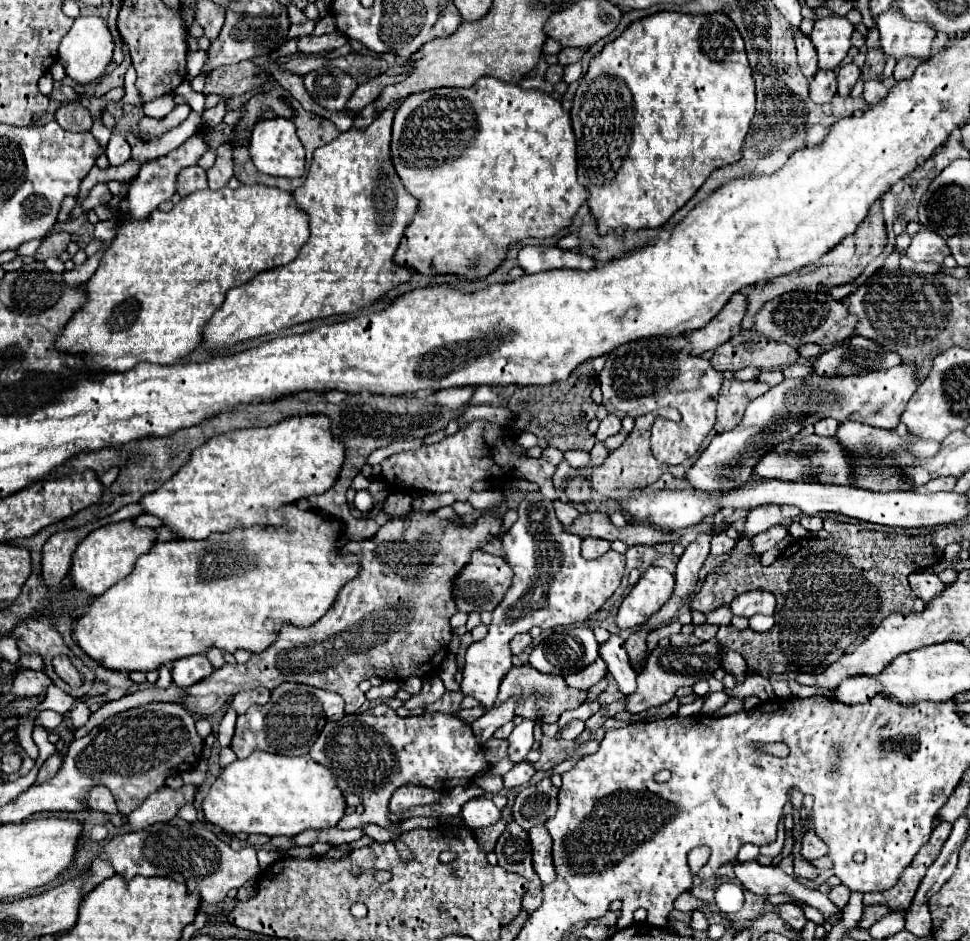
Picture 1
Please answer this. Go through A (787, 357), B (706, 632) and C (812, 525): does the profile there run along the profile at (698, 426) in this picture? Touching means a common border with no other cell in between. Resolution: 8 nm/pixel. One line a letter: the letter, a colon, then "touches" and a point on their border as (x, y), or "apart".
A: touches (714, 368)
B: apart
C: apart

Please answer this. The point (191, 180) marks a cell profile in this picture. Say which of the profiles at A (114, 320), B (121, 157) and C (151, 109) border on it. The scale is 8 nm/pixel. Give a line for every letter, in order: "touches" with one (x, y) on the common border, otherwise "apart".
A: touches (194, 191)
B: apart
C: apart

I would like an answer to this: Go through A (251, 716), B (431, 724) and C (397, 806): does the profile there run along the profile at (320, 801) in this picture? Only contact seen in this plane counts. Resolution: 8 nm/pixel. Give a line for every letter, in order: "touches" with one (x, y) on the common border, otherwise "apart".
A: touches (272, 753)
B: touches (329, 772)
C: apart

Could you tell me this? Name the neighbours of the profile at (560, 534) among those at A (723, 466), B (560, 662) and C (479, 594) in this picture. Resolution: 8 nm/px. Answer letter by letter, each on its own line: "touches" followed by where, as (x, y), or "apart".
A: apart
B: touches (565, 625)
C: touches (509, 582)

